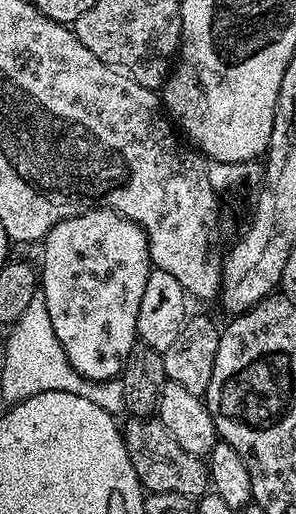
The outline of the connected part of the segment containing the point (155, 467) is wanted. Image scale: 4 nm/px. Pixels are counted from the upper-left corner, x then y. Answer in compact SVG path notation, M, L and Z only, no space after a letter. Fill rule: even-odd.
M129 416L123 424L123 435L127 454L131 458L131 466L135 466L135 474L139 478L142 489L146 493L183 494L190 498L200 498L210 491L209 469L206 461L195 454L187 454L171 434L156 418Z

